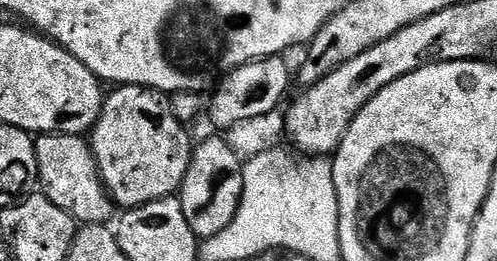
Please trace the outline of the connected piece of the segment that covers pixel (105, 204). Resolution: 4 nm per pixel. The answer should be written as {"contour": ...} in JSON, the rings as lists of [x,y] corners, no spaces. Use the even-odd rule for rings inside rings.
{"contour":[[[41,135],[36,138],[38,171],[40,173],[40,184],[45,184],[44,196],[49,198],[55,207],[67,211],[71,216],[77,218],[81,223],[105,223],[108,217],[115,210],[114,202],[103,184],[103,173],[99,168],[99,161],[93,158],[93,153],[89,150],[86,138],[81,135]]]}

